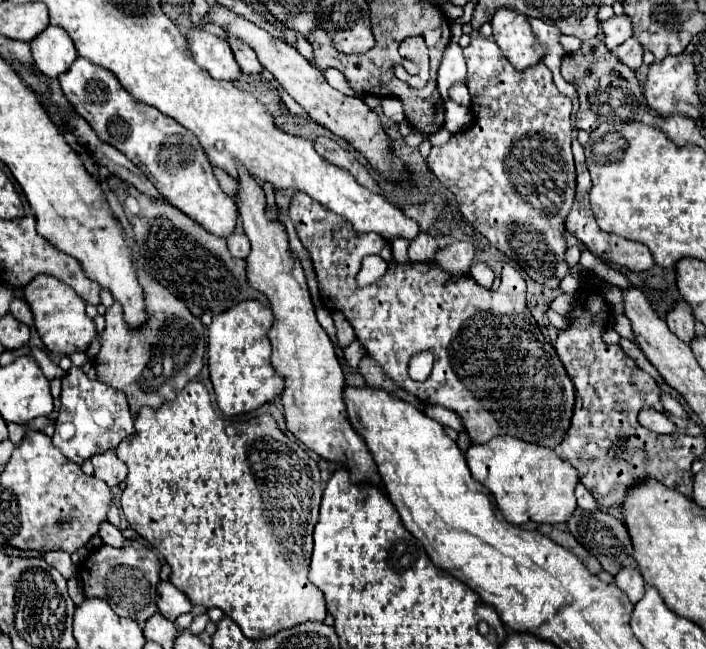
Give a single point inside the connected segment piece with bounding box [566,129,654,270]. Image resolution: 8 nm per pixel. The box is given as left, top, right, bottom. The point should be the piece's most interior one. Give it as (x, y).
(632, 255)

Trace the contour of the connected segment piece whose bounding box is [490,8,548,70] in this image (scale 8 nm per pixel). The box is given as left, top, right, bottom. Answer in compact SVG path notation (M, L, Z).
M500 8L490 24L502 54L518 70L526 70L538 64L548 54L548 48L536 40L526 16Z

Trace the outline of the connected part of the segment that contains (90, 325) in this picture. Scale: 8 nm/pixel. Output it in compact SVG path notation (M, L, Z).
M40 274L24 288L22 298L30 306L36 332L40 334L44 346L50 352L70 356L74 352L86 352L88 350L90 342L96 336L96 326L94 326L94 320L90 320L86 316L84 300L80 300L80 296L76 296L76 292L72 292L72 288L68 288L64 282L56 280L54 276Z

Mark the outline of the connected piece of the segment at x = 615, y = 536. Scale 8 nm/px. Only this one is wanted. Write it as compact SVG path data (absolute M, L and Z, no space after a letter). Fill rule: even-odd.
M576 508L576 512L568 518L566 522L570 534L592 554L600 560L602 568L606 572L610 572L612 576L620 570L620 568L636 568L636 562L632 558L632 544L630 544L630 536L628 530L624 526L622 520L614 518L612 514L604 512L604 510L594 510L594 512L586 512Z

